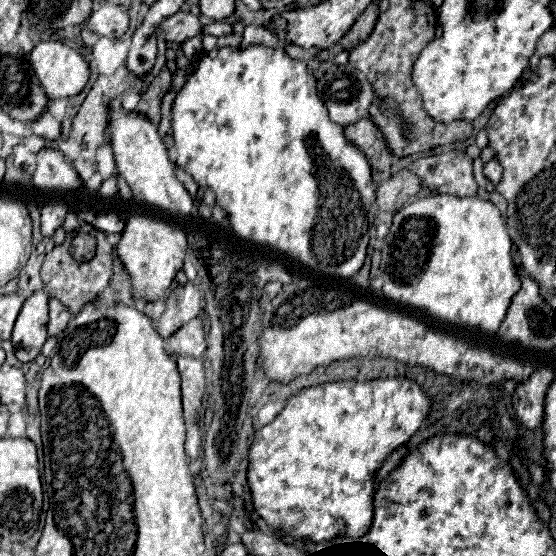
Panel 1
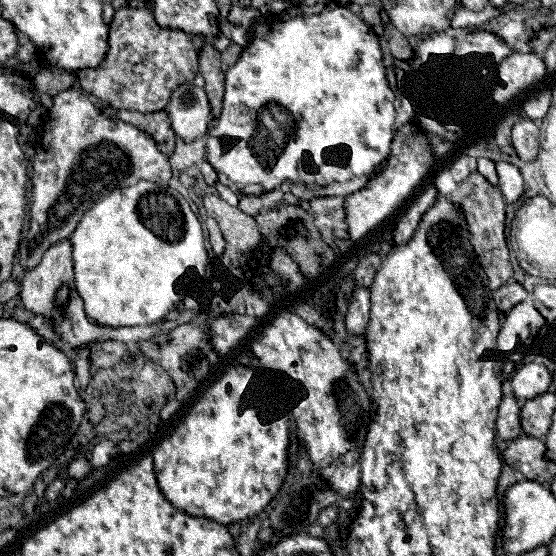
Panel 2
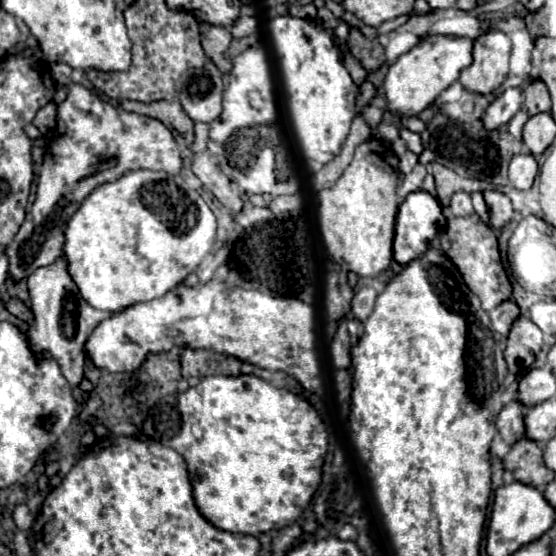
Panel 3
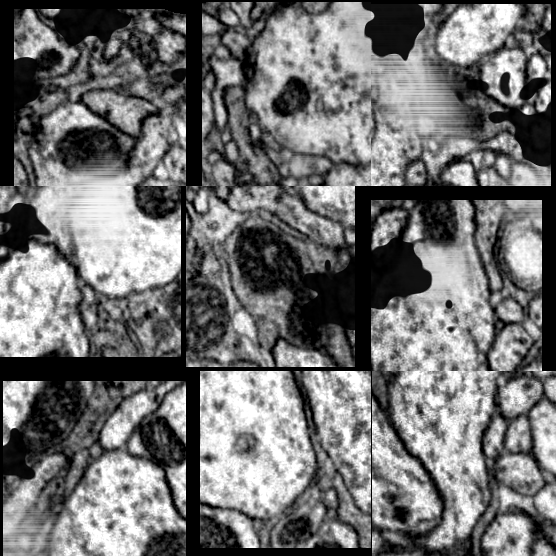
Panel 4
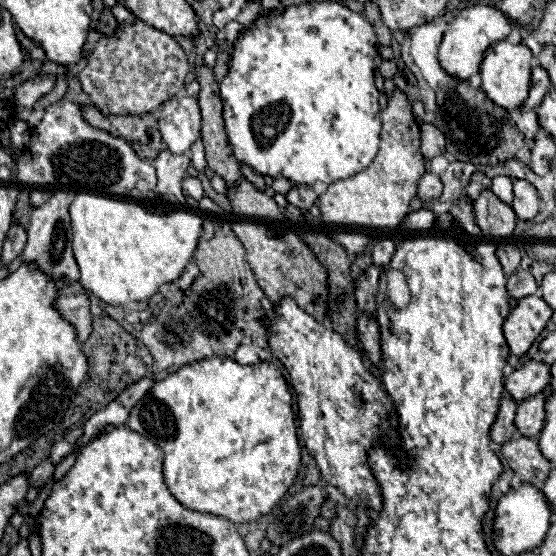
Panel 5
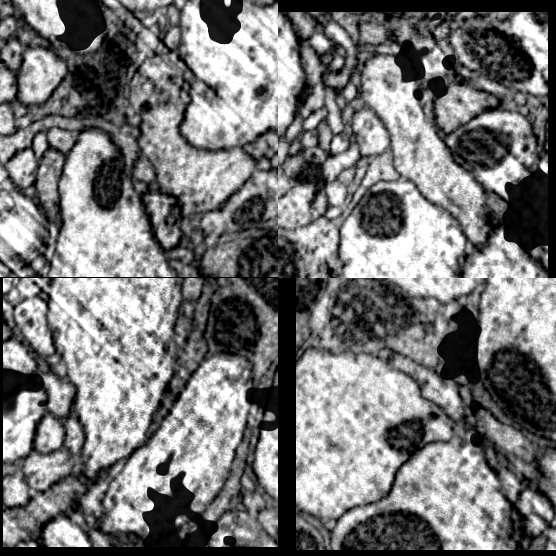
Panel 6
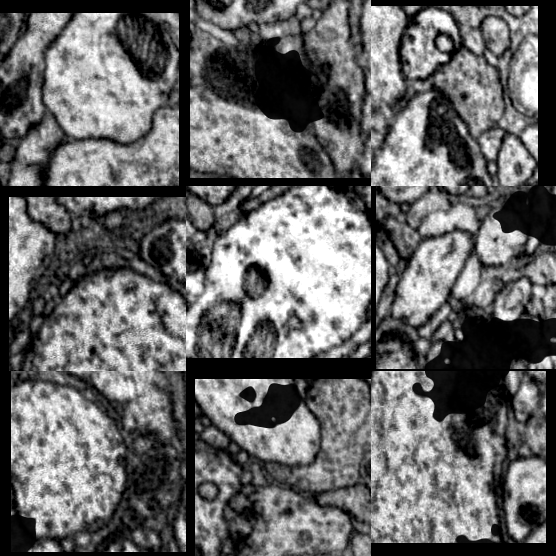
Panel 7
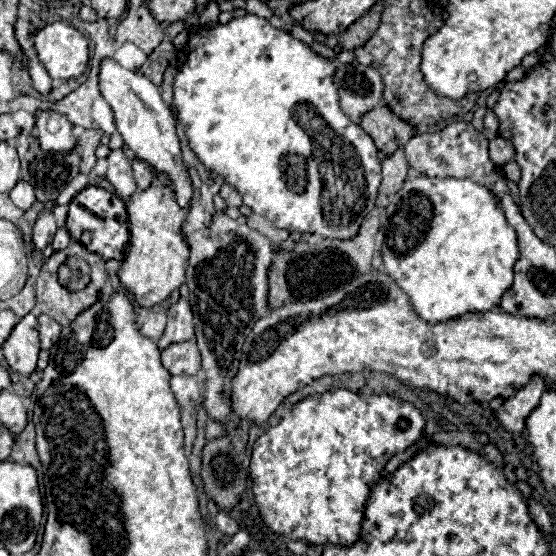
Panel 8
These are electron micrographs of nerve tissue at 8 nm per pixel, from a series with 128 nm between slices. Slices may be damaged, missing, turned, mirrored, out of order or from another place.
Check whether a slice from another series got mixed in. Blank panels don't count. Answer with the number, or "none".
none

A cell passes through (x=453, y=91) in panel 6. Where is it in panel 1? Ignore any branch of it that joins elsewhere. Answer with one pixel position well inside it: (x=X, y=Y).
(x=372, y=145)

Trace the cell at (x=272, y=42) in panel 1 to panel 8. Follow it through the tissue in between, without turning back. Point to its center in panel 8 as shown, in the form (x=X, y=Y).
(x=255, y=6)

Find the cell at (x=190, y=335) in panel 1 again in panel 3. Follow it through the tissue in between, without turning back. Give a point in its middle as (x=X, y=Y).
(x=350, y=330)

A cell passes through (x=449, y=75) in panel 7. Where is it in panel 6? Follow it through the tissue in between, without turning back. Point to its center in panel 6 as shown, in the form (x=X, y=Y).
(x=48, y=170)

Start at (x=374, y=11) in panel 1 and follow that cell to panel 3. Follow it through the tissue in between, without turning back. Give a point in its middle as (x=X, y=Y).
(x=215, y=39)

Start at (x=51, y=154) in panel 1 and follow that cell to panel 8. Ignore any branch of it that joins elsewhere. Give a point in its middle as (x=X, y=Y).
(x=49, y=141)

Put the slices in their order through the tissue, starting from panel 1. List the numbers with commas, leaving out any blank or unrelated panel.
1, 8, 7, 3, 2, 5, 4, 6

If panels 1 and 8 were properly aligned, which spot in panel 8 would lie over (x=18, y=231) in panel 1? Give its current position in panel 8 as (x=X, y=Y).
(x=10, y=260)

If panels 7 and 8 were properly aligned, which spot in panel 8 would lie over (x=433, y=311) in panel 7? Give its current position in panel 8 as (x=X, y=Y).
(x=126, y=128)

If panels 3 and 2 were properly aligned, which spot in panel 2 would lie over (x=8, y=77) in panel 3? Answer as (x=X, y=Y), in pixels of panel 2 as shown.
(x=0, y=87)

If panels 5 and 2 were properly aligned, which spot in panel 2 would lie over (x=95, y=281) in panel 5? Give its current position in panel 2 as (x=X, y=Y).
(x=103, y=303)

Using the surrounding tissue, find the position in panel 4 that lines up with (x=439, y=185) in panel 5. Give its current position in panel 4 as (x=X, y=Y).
(x=434, y=173)

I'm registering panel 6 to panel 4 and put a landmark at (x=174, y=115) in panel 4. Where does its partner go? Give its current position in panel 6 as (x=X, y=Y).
(x=387, y=118)

